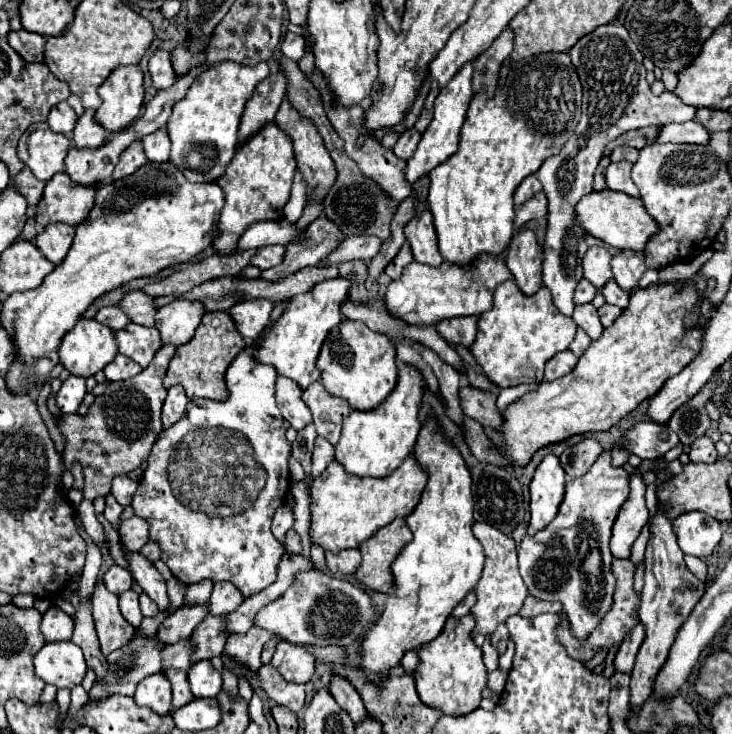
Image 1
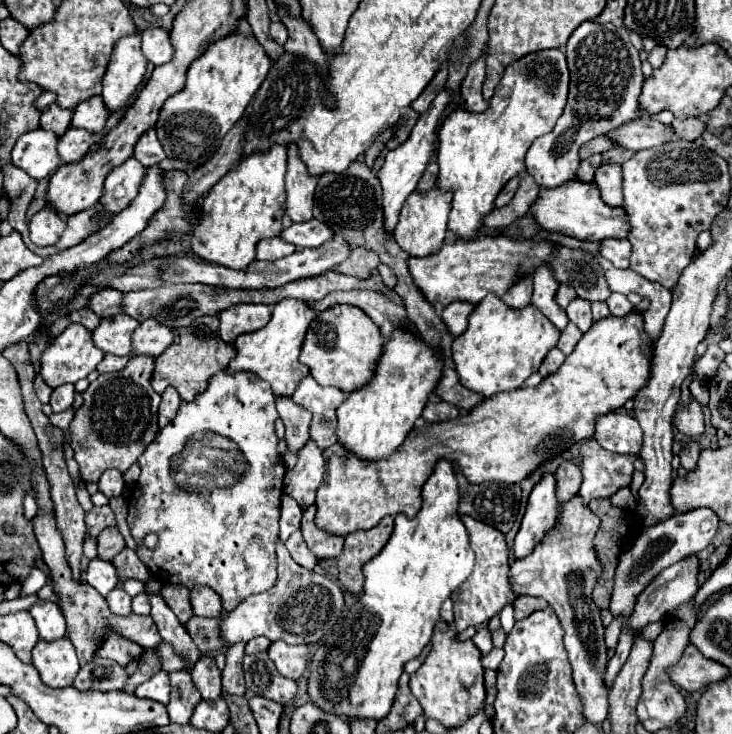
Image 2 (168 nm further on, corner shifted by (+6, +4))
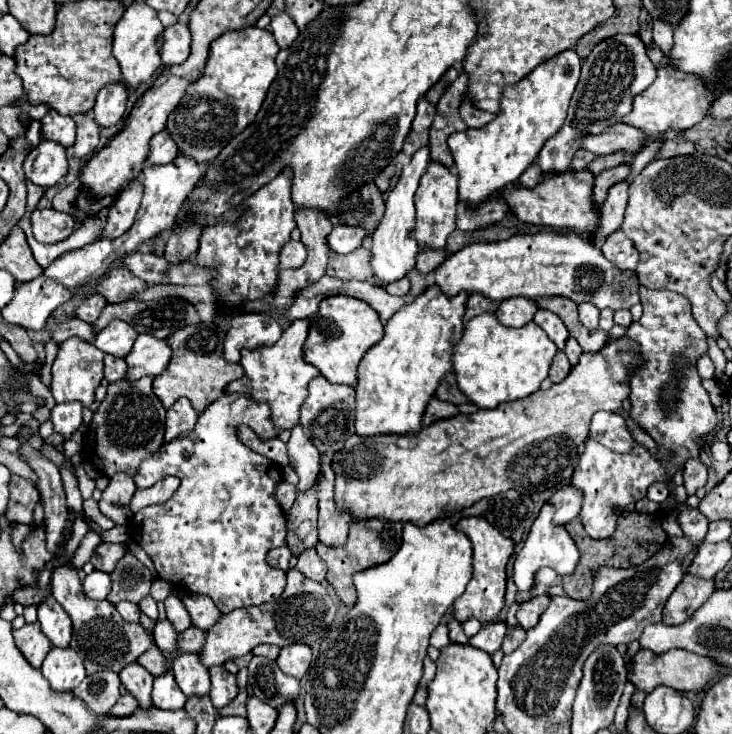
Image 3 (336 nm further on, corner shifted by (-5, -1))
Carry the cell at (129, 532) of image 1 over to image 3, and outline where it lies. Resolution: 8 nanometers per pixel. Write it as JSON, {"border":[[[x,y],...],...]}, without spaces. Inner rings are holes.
{"border":[[[100,544],[94,554],[92,554],[92,564],[96,570],[102,572],[112,572],[112,568],[116,568],[116,564],[120,562],[120,556],[124,556],[126,548],[124,544]]]}

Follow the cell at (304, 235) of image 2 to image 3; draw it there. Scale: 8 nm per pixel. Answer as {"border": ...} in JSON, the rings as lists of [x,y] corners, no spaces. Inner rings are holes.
{"border":[[[334,226],[332,232],[328,234],[328,246],[330,250],[334,252],[340,252],[340,254],[348,254],[352,250],[356,250],[362,242],[364,242],[366,234],[364,234],[364,228],[358,228],[358,226]]]}

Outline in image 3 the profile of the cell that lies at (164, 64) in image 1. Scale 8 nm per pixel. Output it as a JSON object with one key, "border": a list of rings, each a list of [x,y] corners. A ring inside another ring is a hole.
{"border":[[[176,22],[174,26],[164,28],[160,56],[164,66],[182,64],[190,56],[190,30],[186,24]]]}

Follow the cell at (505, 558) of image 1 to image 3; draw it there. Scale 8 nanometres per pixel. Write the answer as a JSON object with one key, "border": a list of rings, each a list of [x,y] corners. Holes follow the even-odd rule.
{"border":[[[462,518],[456,524],[458,530],[462,530],[474,548],[474,574],[472,580],[466,586],[466,592],[452,604],[452,616],[458,622],[466,622],[470,618],[476,618],[480,624],[490,624],[496,620],[496,616],[504,608],[504,594],[506,594],[506,564],[514,552],[514,542],[506,536],[502,536],[492,524],[488,524],[484,518]]]}

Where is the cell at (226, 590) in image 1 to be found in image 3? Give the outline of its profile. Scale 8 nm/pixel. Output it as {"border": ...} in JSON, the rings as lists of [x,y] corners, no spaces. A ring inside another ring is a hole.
{"border":[[[186,594],[184,598],[184,606],[192,616],[192,624],[208,630],[212,628],[212,622],[220,620],[222,612],[216,608],[216,602],[210,600],[210,596],[200,596],[200,594]]]}

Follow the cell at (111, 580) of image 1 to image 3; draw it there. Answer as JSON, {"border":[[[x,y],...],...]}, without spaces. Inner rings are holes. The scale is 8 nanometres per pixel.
{"border":[[[94,570],[92,574],[88,574],[84,578],[84,592],[86,592],[86,596],[90,596],[94,600],[106,600],[110,590],[112,590],[112,580],[110,580],[110,574],[106,574],[106,572]]]}

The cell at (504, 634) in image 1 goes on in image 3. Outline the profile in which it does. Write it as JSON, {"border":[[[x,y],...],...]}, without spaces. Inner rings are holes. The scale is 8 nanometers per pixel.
{"border":[[[512,604],[508,608],[508,614],[506,614],[506,624],[508,624],[508,630],[506,630],[506,638],[504,638],[504,644],[502,644],[502,652],[504,654],[512,654],[512,650],[524,640],[526,632],[520,628],[518,620],[516,620],[516,610],[518,610],[518,604]]]}

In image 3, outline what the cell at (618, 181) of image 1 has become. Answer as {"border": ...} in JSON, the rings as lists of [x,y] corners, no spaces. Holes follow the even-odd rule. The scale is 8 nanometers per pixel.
{"border":[[[618,182],[616,186],[612,186],[608,190],[608,196],[604,200],[604,204],[600,206],[602,218],[600,218],[600,226],[594,232],[594,244],[600,248],[606,240],[606,236],[610,236],[612,232],[616,232],[624,220],[624,210],[628,204],[628,182]]]}

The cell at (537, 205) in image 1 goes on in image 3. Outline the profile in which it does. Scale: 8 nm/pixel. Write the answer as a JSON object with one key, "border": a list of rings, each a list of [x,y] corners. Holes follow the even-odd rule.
{"border":[[[536,162],[528,168],[528,172],[524,172],[524,176],[520,176],[520,184],[522,184],[524,188],[534,188],[540,180],[542,180],[542,170],[538,168]]]}

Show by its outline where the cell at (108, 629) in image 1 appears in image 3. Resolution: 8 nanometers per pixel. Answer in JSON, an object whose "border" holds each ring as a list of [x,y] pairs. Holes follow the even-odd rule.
{"border":[[[136,662],[126,664],[120,670],[120,680],[128,688],[128,692],[138,698],[140,708],[150,708],[152,706],[150,692],[152,692],[154,676],[146,668],[140,668],[140,664],[136,664]]]}

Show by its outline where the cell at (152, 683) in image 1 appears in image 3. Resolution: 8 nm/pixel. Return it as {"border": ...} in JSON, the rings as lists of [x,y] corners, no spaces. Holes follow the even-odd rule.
{"border":[[[172,672],[162,674],[154,680],[154,690],[152,690],[152,704],[162,710],[180,710],[186,702],[184,692],[176,688],[176,680]]]}

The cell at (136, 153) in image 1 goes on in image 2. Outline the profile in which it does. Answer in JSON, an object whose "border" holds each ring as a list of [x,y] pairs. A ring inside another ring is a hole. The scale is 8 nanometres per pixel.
{"border":[[[135,157],[115,167],[105,179],[105,189],[99,199],[101,211],[109,215],[121,213],[137,197],[143,175],[145,175],[145,167],[141,167],[141,163],[137,163]]]}

